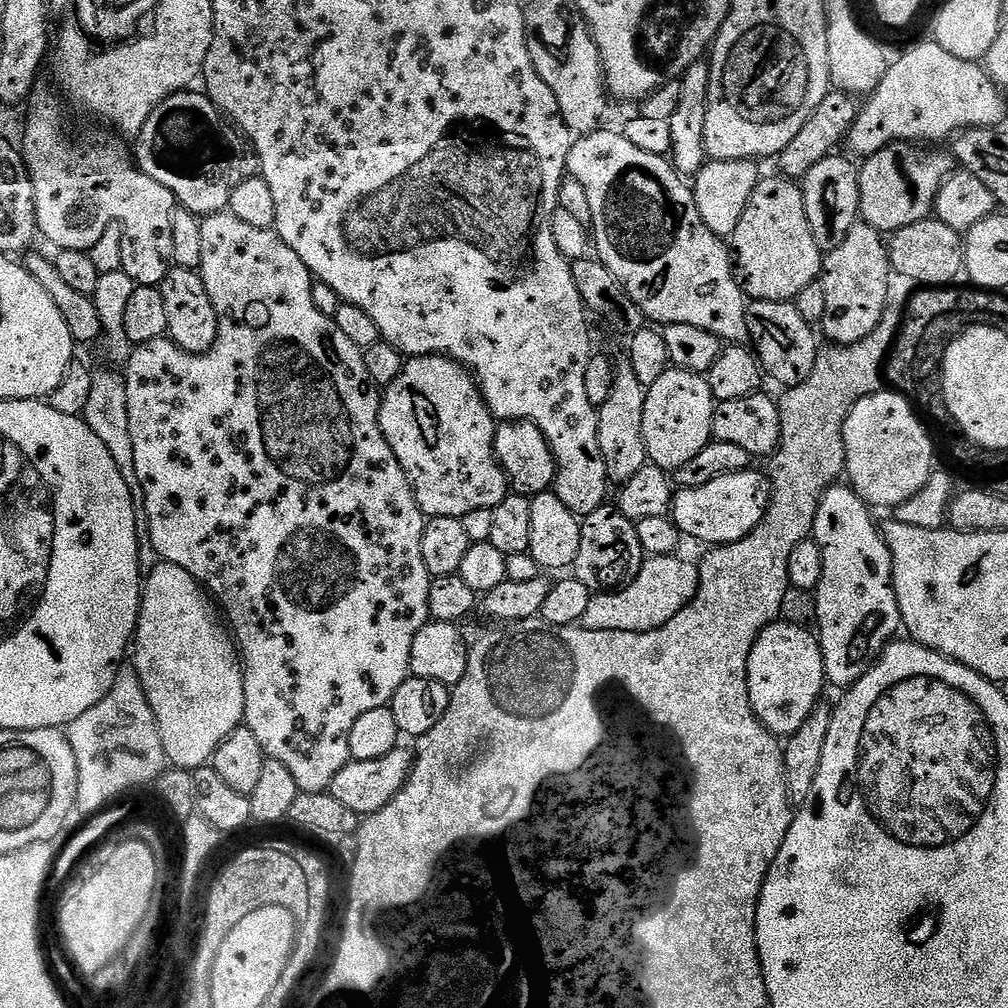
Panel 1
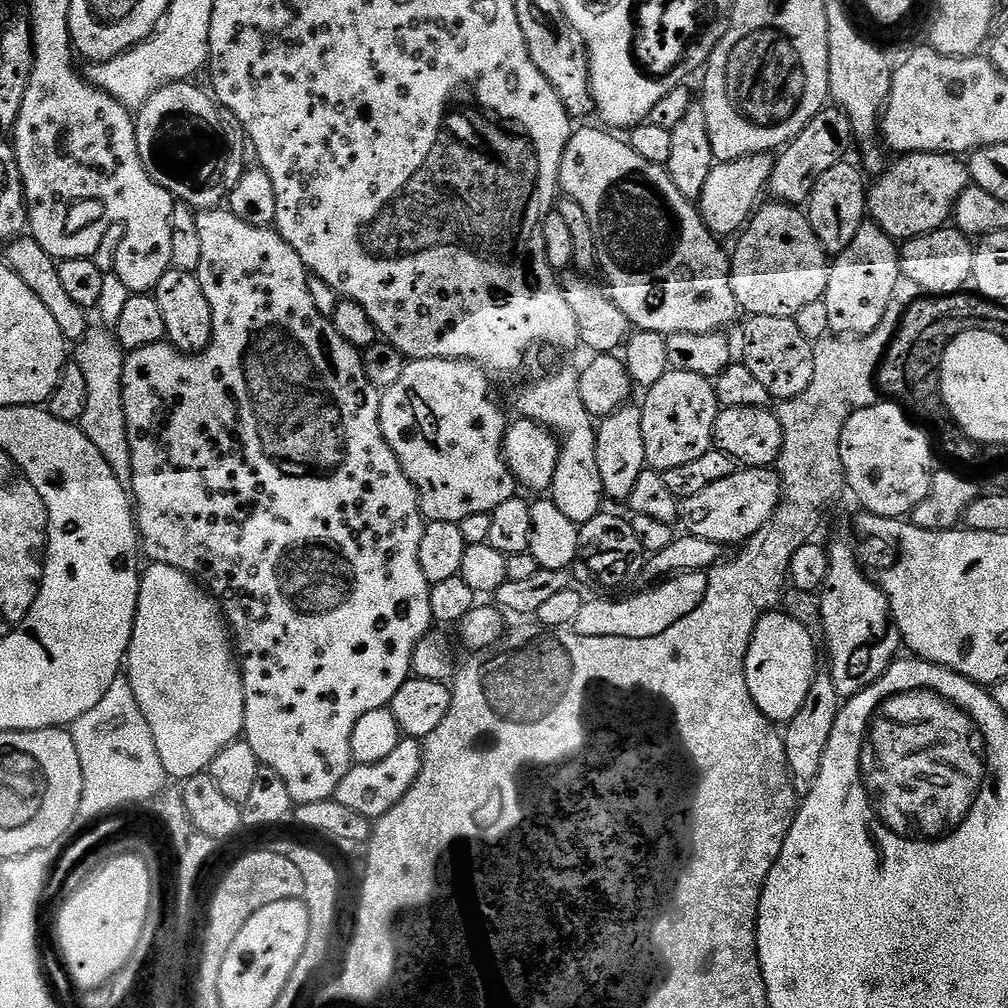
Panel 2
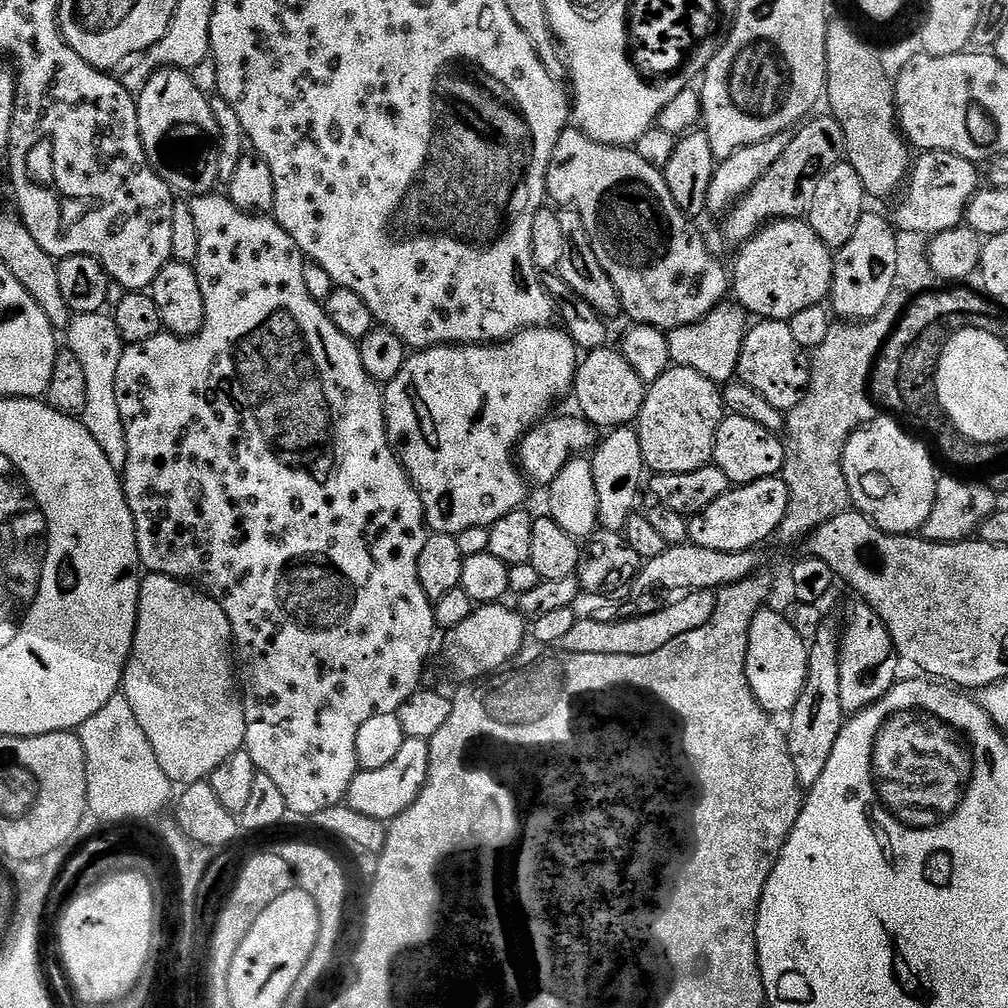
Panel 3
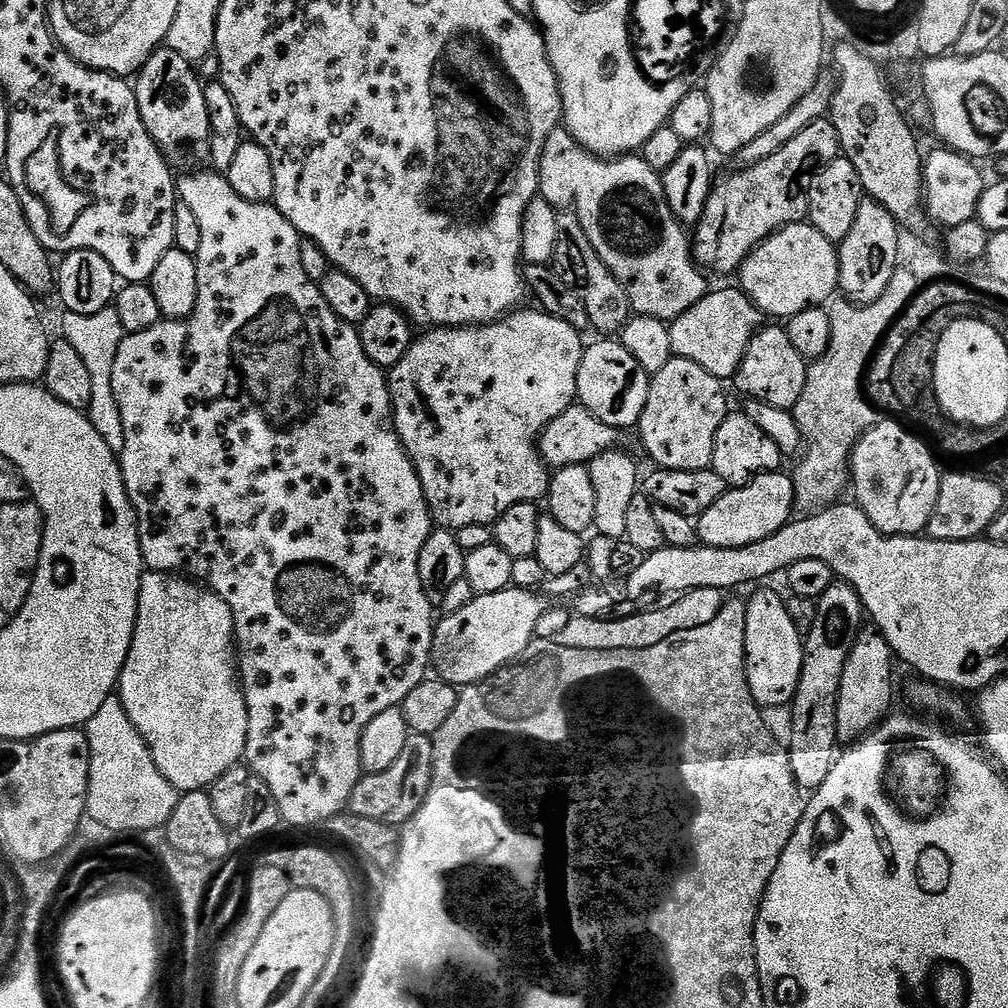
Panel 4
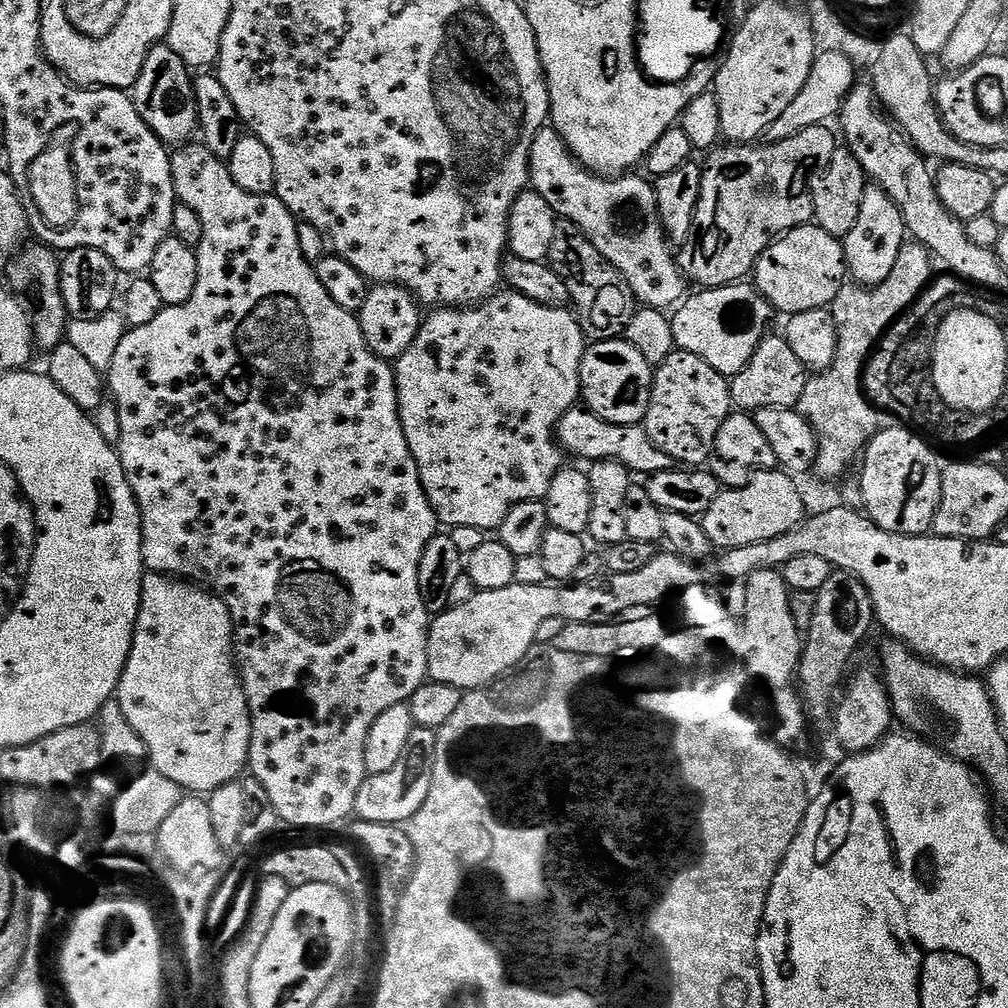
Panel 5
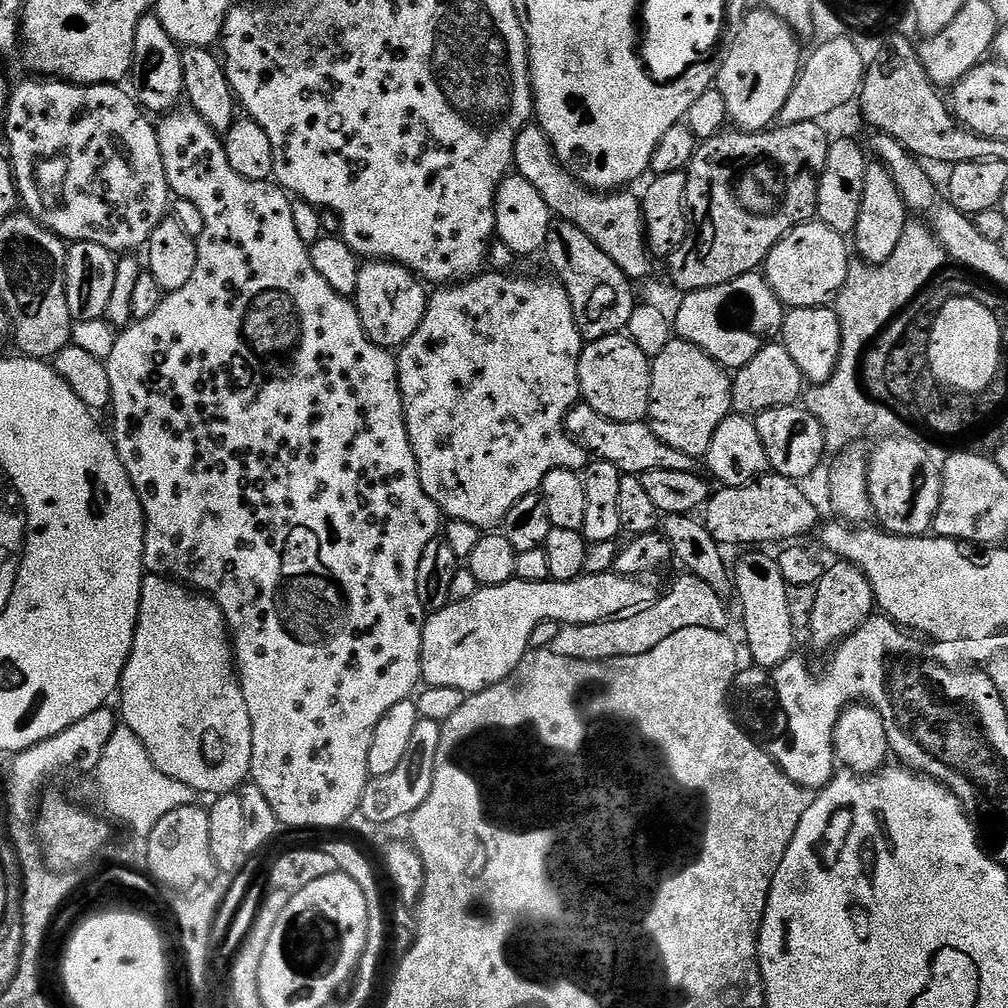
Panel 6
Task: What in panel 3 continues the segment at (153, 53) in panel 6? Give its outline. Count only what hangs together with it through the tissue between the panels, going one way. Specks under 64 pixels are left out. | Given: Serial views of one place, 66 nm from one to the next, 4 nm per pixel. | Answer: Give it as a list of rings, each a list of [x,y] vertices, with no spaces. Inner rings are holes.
[[[161,66],[149,76],[136,101],[140,137],[150,166],[172,187],[173,193],[184,198],[207,195],[215,189],[212,187],[217,187],[216,159],[220,157],[220,127],[214,118],[212,101],[188,76],[191,75],[185,69]]]

